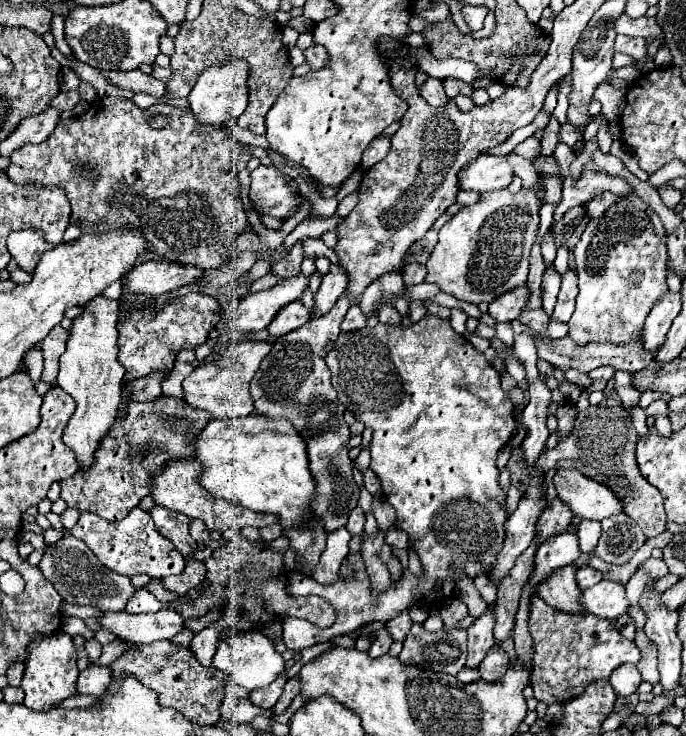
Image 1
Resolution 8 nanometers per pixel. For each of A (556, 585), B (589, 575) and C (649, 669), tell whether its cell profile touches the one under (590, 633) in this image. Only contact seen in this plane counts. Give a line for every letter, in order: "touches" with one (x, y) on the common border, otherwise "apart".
A: touches (558, 609)
B: apart
C: touches (639, 650)

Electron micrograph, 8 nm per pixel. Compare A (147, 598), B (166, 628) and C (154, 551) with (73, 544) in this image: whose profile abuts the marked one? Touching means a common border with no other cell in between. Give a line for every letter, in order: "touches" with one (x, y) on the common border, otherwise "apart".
A: touches (129, 598)
B: touches (114, 612)
C: touches (97, 557)

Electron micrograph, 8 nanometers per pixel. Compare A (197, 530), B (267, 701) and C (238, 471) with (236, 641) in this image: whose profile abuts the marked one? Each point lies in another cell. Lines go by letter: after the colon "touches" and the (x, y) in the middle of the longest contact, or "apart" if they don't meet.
A: apart
B: touches (270, 682)
C: apart

